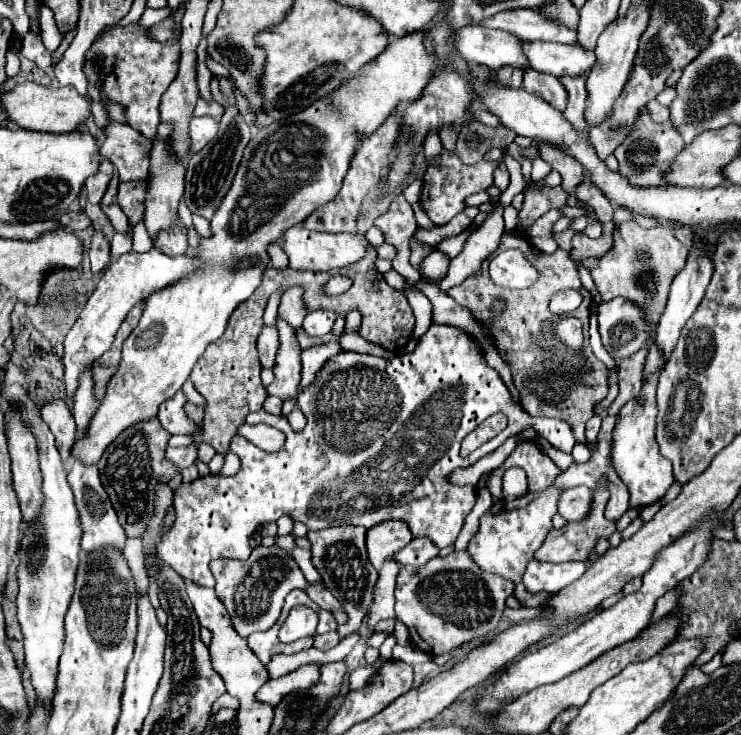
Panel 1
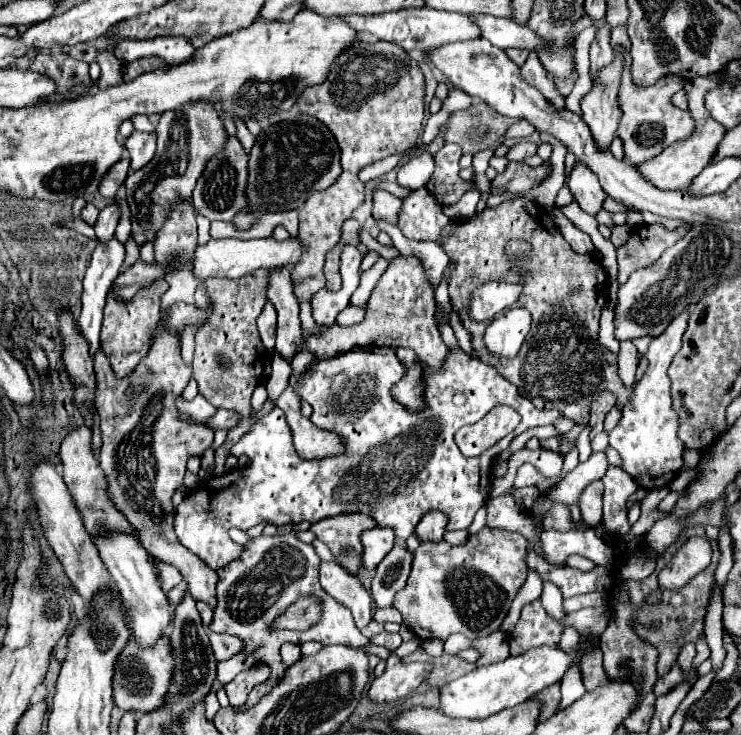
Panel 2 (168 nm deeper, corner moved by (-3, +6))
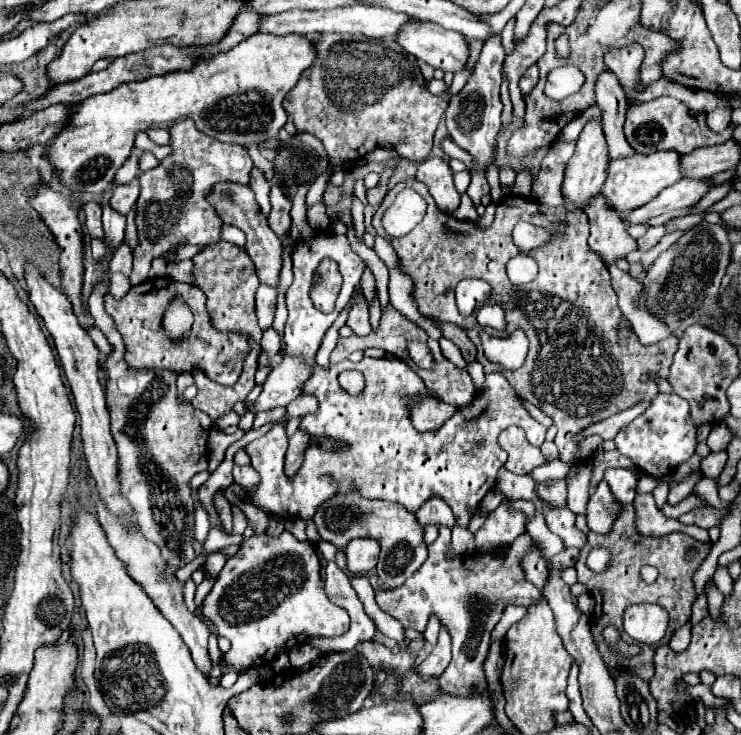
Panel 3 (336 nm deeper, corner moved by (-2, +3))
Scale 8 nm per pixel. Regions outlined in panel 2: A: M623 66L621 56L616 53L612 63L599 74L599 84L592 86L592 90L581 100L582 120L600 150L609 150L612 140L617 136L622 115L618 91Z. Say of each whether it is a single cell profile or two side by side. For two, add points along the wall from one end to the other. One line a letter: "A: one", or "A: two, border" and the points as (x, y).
A: one

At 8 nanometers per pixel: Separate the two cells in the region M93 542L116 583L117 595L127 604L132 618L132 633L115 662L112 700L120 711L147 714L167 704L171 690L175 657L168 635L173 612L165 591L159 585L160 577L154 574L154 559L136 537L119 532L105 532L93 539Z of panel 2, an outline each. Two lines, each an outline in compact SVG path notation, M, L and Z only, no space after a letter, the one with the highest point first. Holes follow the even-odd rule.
M105 532L99 538L93 539L97 552L112 580L116 583L121 600L127 604L130 617L132 618L132 634L134 634L137 644L144 647L155 646L156 640L170 633L172 625L172 615L165 591L159 585L160 577L154 574L152 561L148 551L144 549L136 537L130 534L119 532Z
M131 633L124 650L119 653L112 676L112 700L120 711L147 714L167 704L167 696L171 690L175 657L169 636L156 640L155 646L144 647L137 644Z

